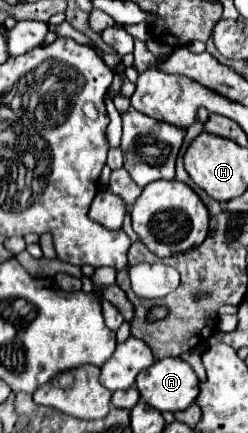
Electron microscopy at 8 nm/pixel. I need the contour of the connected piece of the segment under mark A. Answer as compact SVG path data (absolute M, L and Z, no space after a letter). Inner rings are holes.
M181 357L155 361L137 375L135 385L141 397L159 411L183 411L199 395L199 379Z

